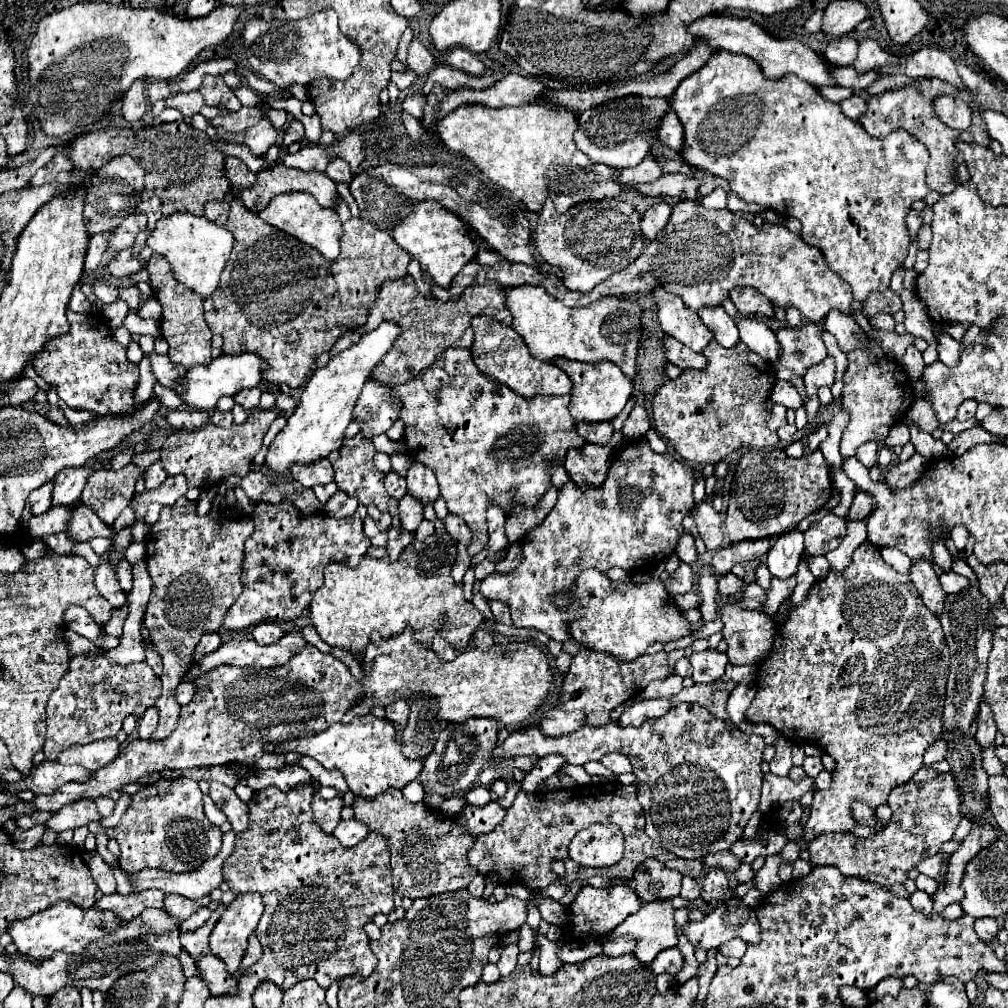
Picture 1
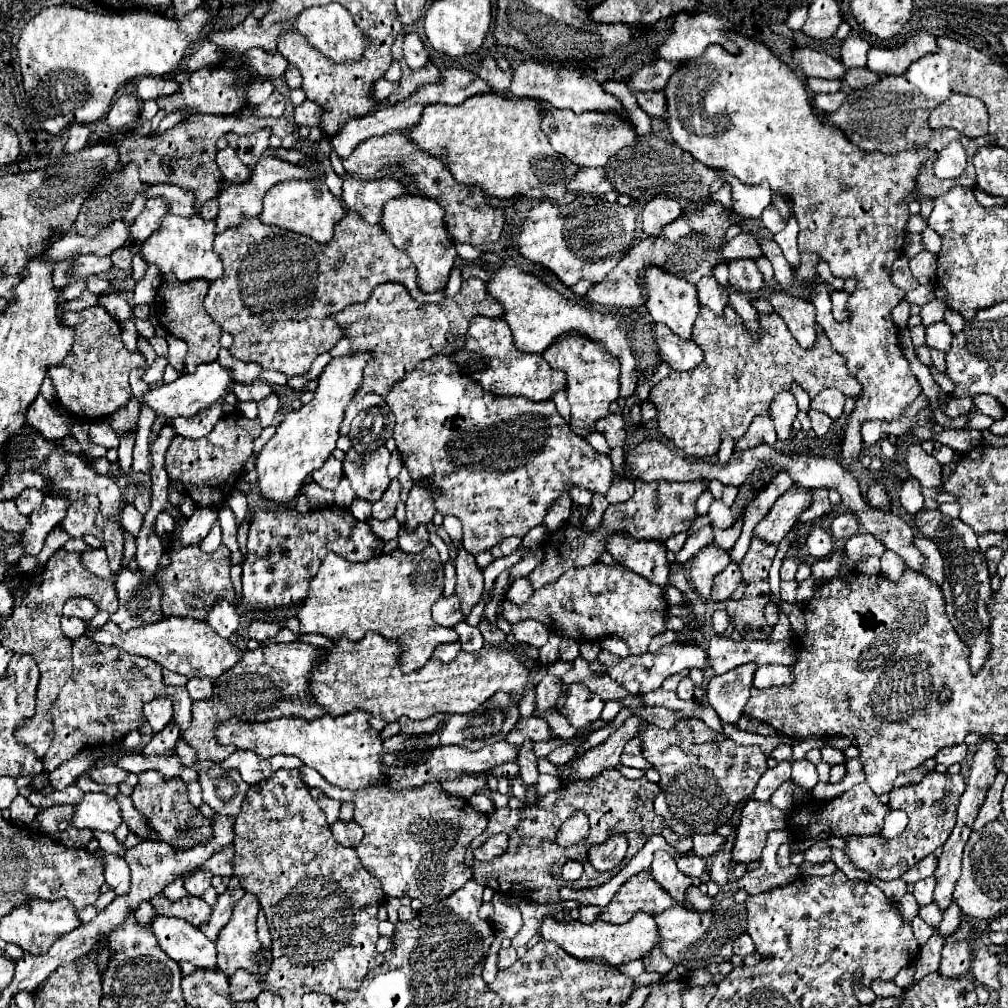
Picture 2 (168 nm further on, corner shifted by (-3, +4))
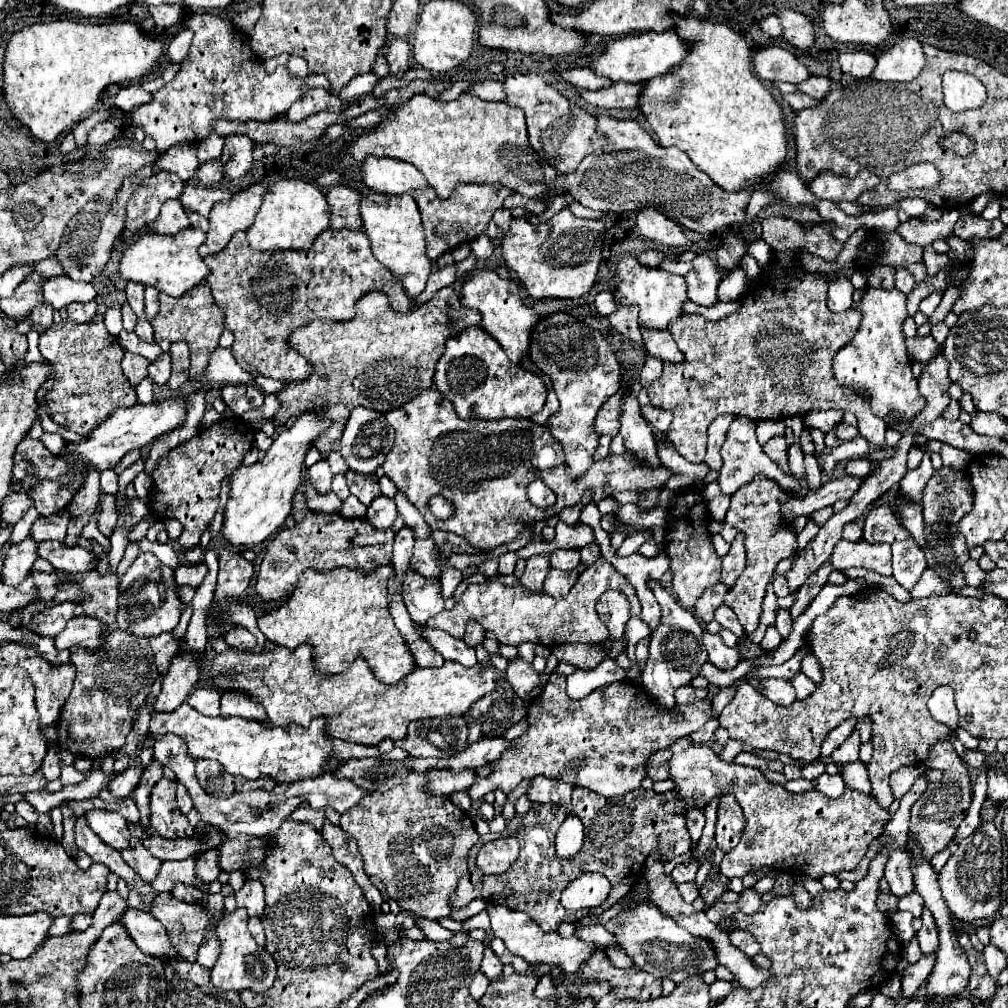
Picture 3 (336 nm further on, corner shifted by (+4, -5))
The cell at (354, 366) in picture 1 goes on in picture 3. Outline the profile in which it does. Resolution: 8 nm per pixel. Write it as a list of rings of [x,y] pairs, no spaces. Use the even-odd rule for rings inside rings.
[[[310,412],[302,414],[292,428],[278,434],[262,460],[252,466],[240,466],[232,472],[222,524],[222,536],[230,546],[238,550],[252,548],[268,540],[284,524],[292,508],[292,498],[302,482],[306,450],[312,446],[314,438],[328,426],[330,420],[326,418],[316,418]]]

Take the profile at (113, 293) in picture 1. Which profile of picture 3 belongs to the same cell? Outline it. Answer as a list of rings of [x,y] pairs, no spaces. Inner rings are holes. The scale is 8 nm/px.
[[[52,276],[42,286],[44,302],[52,304],[56,310],[68,306],[70,302],[90,302],[96,298],[96,290],[92,284],[76,282],[68,276]]]

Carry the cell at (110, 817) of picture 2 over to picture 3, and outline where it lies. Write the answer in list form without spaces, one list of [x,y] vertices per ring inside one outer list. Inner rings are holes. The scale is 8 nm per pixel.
[[[90,810],[86,812],[88,826],[102,838],[104,844],[114,850],[130,848],[130,832],[126,830],[128,822],[118,812],[108,810]]]

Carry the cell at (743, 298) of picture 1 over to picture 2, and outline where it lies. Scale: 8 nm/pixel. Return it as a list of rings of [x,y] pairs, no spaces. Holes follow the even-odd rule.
[[[733,259],[727,263],[729,267],[729,285],[735,291],[749,293],[751,297],[759,297],[765,293],[763,277],[755,265],[755,259]]]

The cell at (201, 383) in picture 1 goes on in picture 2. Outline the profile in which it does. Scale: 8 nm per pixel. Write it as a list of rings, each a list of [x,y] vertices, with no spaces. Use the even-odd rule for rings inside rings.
[[[213,361],[209,365],[197,365],[197,371],[195,373],[185,373],[181,375],[177,381],[173,383],[163,383],[163,385],[157,385],[155,389],[149,389],[147,395],[145,395],[145,403],[149,407],[155,409],[155,413],[159,415],[165,415],[167,419],[171,417],[193,417],[197,415],[199,411],[203,409],[209,409],[213,403],[221,401],[223,395],[231,389],[233,385],[233,373],[231,369],[223,367],[219,361]]]

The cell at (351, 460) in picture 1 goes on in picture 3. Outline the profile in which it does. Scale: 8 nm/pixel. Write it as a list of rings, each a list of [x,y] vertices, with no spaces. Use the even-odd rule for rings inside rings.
[[[348,470],[346,472],[346,482],[348,482],[348,488],[350,492],[362,502],[362,504],[370,504],[376,496],[382,496],[380,492],[380,486],[378,486],[378,478],[372,474],[372,476],[366,476],[366,474],[358,474],[358,472],[352,472]]]

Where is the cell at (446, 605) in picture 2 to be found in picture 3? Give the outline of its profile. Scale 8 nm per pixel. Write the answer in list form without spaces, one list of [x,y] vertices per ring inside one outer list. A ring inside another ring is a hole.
[[[598,558],[594,564],[586,566],[586,570],[580,574],[570,594],[564,598],[552,598],[542,590],[530,592],[530,590],[524,590],[520,584],[516,586],[504,586],[500,582],[470,584],[452,610],[442,610],[440,614],[432,616],[426,622],[426,626],[444,630],[454,638],[462,638],[466,632],[466,622],[476,620],[486,630],[494,632],[502,644],[510,644],[510,646],[520,646],[522,642],[534,642],[544,646],[558,646],[558,644],[570,644],[570,642],[600,644],[608,638],[608,630],[606,630],[606,624],[598,618],[594,604],[598,596],[602,596],[608,588],[620,590],[622,594],[626,594],[632,614],[634,616],[640,614],[642,606],[632,584],[608,560]]]

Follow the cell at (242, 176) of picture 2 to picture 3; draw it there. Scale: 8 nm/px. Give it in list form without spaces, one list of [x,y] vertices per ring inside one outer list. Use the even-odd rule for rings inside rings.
[[[210,160],[210,162],[204,162],[198,166],[196,170],[196,178],[200,184],[204,186],[214,186],[222,180],[222,162],[220,160]]]

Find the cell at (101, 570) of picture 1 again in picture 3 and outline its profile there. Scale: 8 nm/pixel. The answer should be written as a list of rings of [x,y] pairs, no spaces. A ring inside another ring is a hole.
[[[38,542],[38,558],[48,560],[56,570],[62,572],[86,572],[90,560],[96,560],[98,556],[82,546],[68,548],[62,542]]]

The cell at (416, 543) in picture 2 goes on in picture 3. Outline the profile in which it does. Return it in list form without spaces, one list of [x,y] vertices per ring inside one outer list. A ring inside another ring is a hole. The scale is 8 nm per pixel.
[[[430,538],[416,540],[414,546],[414,556],[412,556],[412,570],[424,578],[438,578],[440,576],[440,566],[438,560],[434,558],[434,542]]]

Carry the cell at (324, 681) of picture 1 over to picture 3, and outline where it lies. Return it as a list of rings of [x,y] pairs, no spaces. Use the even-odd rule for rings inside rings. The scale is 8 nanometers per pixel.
[[[222,692],[222,716],[242,716],[248,720],[256,718],[262,722],[266,712],[260,702],[254,702],[254,698],[248,698],[244,692]]]

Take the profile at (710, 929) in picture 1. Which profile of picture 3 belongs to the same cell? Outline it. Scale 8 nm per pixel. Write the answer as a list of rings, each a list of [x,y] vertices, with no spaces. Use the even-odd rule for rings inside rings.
[[[652,902],[638,904],[626,912],[622,912],[618,918],[612,918],[606,924],[606,930],[616,936],[620,948],[634,960],[634,964],[640,970],[646,970],[648,974],[656,978],[670,978],[676,984],[686,980],[692,974],[714,970],[718,966],[716,954],[710,946],[710,942],[702,938],[694,938],[686,930],[682,930],[674,920],[666,918],[658,906]]]

